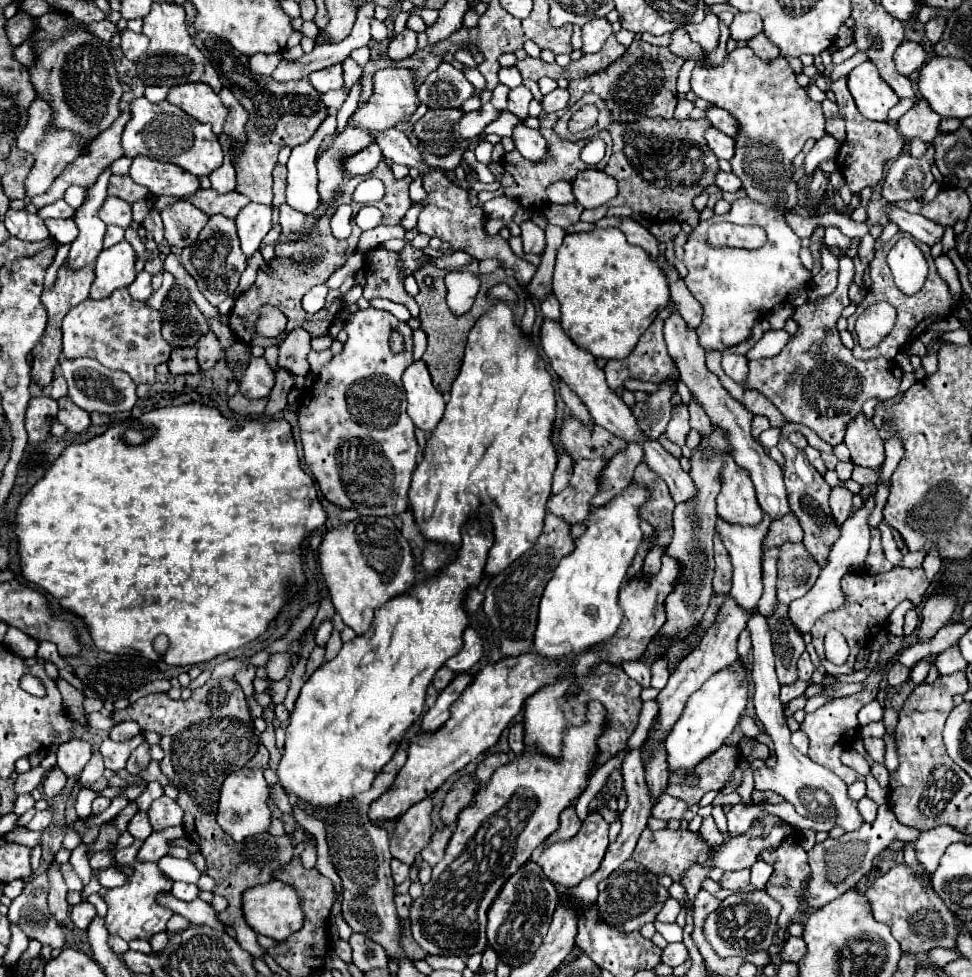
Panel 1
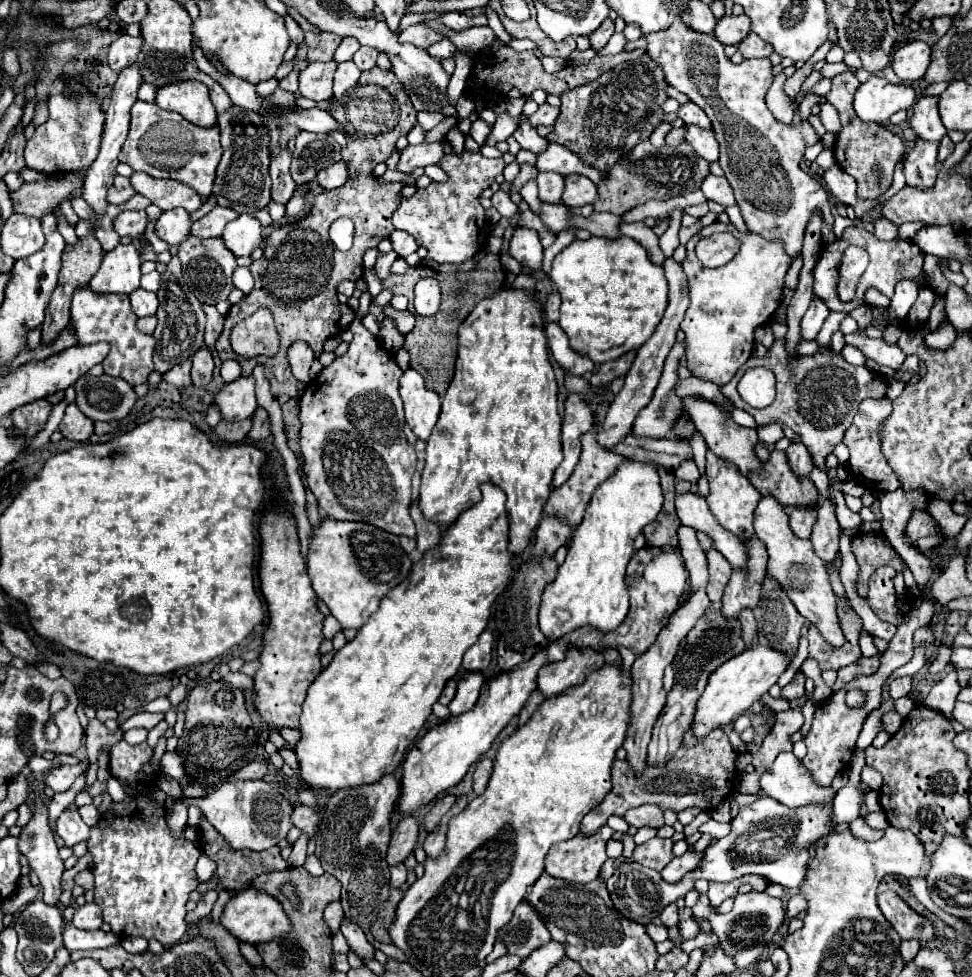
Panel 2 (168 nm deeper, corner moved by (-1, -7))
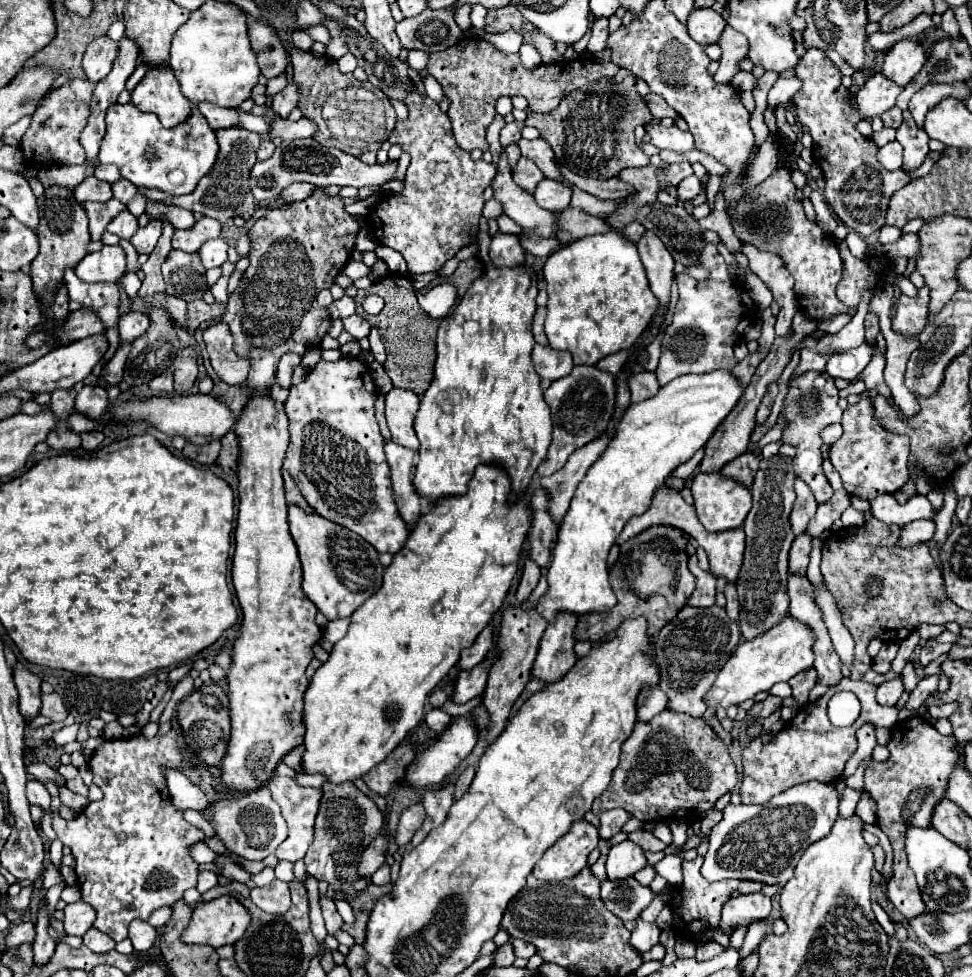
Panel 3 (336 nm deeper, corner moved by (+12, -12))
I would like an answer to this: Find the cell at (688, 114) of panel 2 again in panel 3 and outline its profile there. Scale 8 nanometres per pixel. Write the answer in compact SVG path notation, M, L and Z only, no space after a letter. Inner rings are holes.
M648 94L646 96L646 104L650 106L652 116L656 118L672 118L674 122L680 118L676 110L670 110L670 106L666 106L666 102L662 102L662 98L658 98L656 94Z

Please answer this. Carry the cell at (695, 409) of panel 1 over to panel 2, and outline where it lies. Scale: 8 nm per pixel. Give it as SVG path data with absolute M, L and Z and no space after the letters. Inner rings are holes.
M707 451L707 481L709 481L707 505L709 505L711 513L715 513L715 519L719 521L719 525L723 525L723 529L729 529L737 537L743 537L743 539L755 537L753 513L761 499L761 493L749 485L749 479L743 477L739 473L739 469L735 469L735 465L731 465L729 461L723 461L717 455L713 455L711 451Z

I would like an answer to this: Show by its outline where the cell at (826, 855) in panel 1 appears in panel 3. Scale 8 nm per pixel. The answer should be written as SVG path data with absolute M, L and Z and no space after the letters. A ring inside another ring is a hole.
M768 918L750 924L746 938L744 938L744 944L740 948L740 958L746 958L748 954L752 954L758 948L758 944L764 940L764 936L770 932L770 928L772 928L772 922Z

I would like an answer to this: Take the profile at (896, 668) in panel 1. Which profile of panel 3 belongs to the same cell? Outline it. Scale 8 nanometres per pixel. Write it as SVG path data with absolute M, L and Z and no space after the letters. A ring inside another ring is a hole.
M900 678L882 682L878 686L878 690L876 690L876 702L880 706L894 706L900 700L902 692L904 692L904 688L902 688L902 680Z

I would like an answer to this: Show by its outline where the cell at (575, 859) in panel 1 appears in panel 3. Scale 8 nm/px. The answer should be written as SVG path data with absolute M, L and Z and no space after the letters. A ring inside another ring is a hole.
M578 820L568 834L546 850L532 874L544 882L574 878L588 866L588 854L596 848L596 844L598 830L590 822Z

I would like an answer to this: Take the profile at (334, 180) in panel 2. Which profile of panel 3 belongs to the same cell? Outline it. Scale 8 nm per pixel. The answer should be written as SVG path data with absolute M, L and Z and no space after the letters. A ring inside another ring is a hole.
M294 182L292 186L288 186L284 192L282 192L282 198L286 202L300 202L304 198L308 198L310 194L314 194L316 186L314 184L308 184L308 182Z

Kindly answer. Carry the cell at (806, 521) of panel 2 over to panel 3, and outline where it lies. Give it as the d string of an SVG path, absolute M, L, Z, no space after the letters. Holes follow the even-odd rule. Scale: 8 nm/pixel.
M798 478L794 484L794 490L796 490L796 502L790 512L790 528L792 528L794 536L798 536L808 528L808 522L814 518L818 502L816 502L812 490Z

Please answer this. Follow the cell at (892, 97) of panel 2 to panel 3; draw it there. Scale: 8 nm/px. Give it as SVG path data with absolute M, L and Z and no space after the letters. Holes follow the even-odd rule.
M876 72L856 92L856 110L860 112L862 118L882 116L886 110L890 110L896 104L900 92L902 92L900 86L894 86L894 82Z

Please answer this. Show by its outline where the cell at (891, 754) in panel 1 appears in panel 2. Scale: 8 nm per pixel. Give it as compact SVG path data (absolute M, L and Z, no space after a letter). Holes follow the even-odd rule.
M893 709L885 711L885 715L883 715L883 725L885 725L885 731L887 731L887 733L893 735L893 733L901 727L901 723L903 723L903 717L901 717L897 711L893 711Z

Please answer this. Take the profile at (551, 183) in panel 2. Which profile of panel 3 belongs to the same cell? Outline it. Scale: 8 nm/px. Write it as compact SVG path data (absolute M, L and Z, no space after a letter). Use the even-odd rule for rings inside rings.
M520 158L518 166L512 168L512 174L514 174L514 180L518 182L518 186L522 186L528 194L534 194L536 186L544 180L544 174L528 158Z

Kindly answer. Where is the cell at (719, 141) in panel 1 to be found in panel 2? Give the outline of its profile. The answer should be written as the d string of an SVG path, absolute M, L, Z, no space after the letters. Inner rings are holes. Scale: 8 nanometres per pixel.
M685 125L685 141L703 157L705 161L717 161L719 159L719 143L711 129L703 129L697 125Z

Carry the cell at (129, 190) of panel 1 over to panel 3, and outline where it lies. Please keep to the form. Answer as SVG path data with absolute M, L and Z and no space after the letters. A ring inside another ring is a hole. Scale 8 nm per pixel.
M88 176L80 186L74 188L74 198L78 202L106 202L112 198L112 188L108 182L102 182L96 176Z

